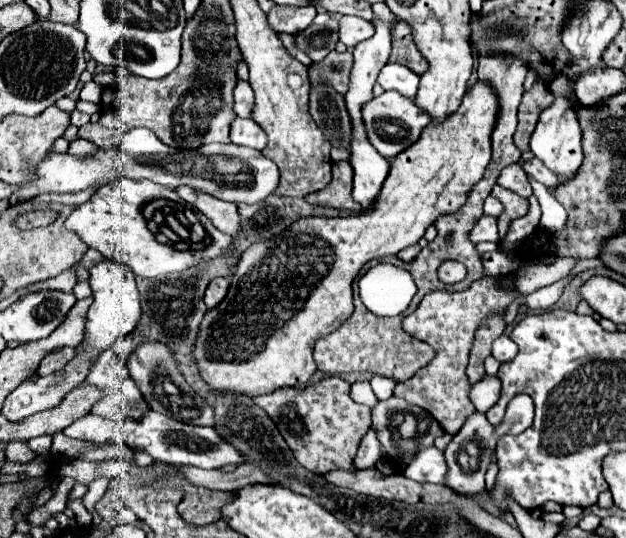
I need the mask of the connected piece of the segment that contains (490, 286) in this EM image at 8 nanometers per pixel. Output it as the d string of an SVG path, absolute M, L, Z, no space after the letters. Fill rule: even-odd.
M484 276L478 282L472 282L470 288L460 290L460 292L430 292L422 298L420 306L404 316L402 320L402 330L412 334L414 338L430 344L436 350L434 360L424 366L414 378L396 384L394 396L404 398L406 402L420 406L428 410L442 430L450 436L458 434L462 424L470 414L474 414L474 406L470 406L468 390L470 390L470 380L466 376L466 366L468 366L468 354L472 348L474 332L482 324L482 320L492 314L494 310L506 310L512 300L518 294L510 286L510 278L504 276L504 286L498 288L494 286L492 276Z

